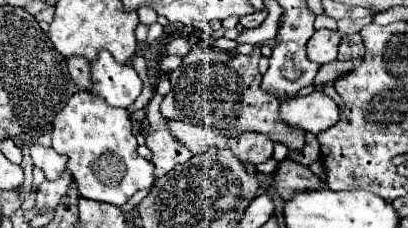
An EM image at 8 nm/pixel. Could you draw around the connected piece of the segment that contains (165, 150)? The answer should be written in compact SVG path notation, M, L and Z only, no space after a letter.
M153 95L153 99L147 105L147 119L149 119L149 133L147 133L147 147L153 153L153 163L155 163L155 175L163 177L169 173L175 165L187 163L193 153L177 141L171 131L169 131L169 119L163 119L159 107L161 107L163 95Z

